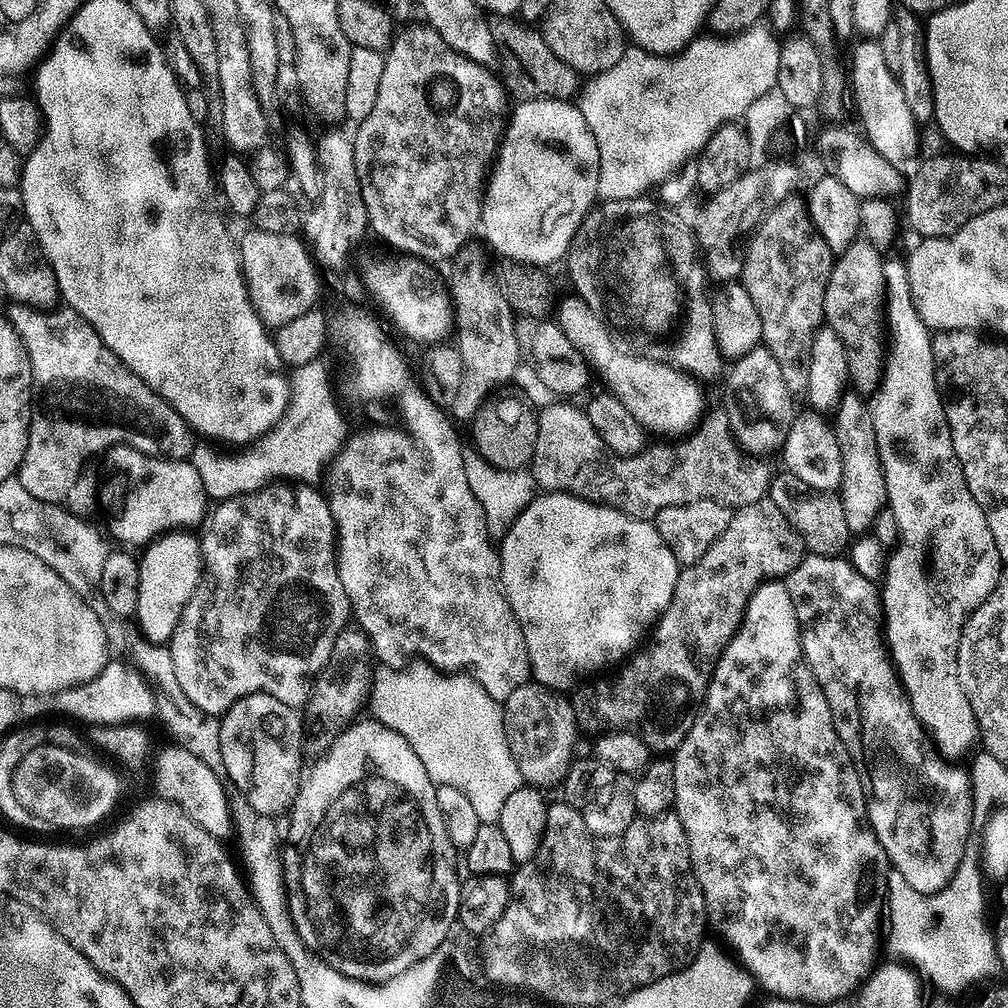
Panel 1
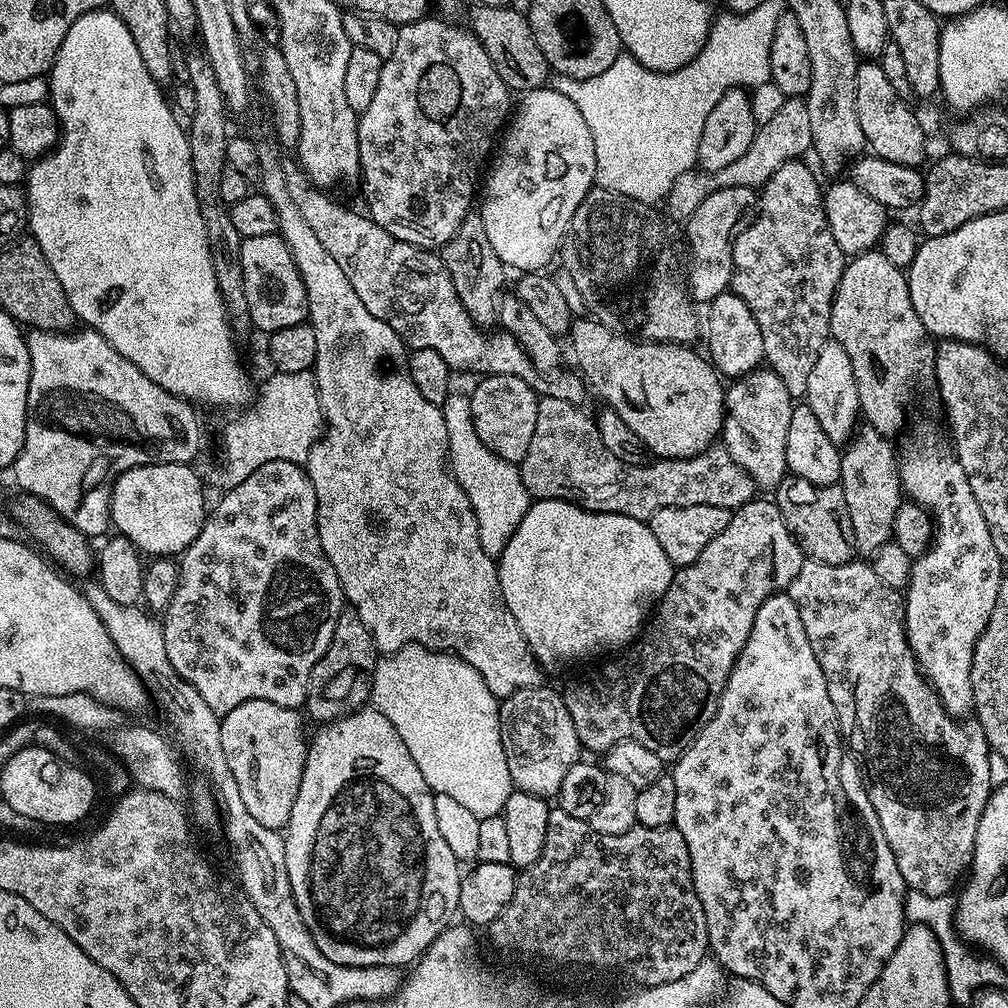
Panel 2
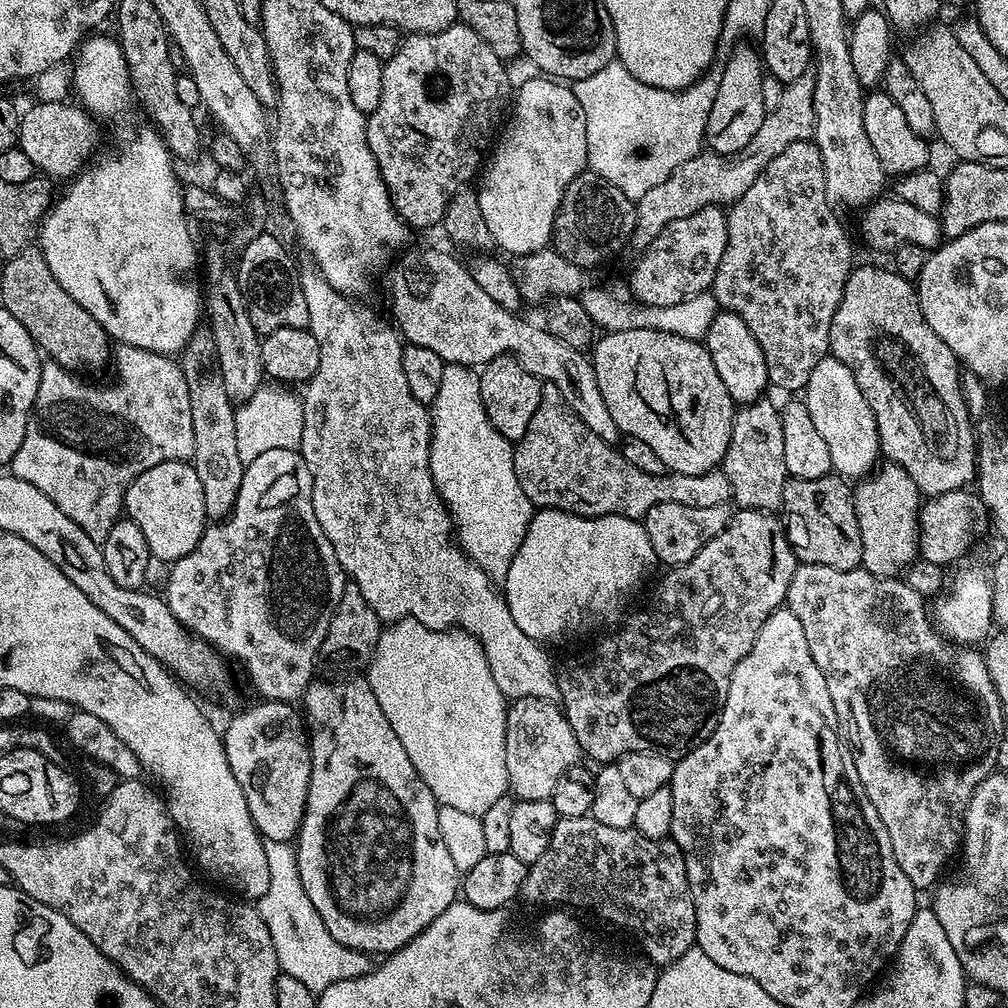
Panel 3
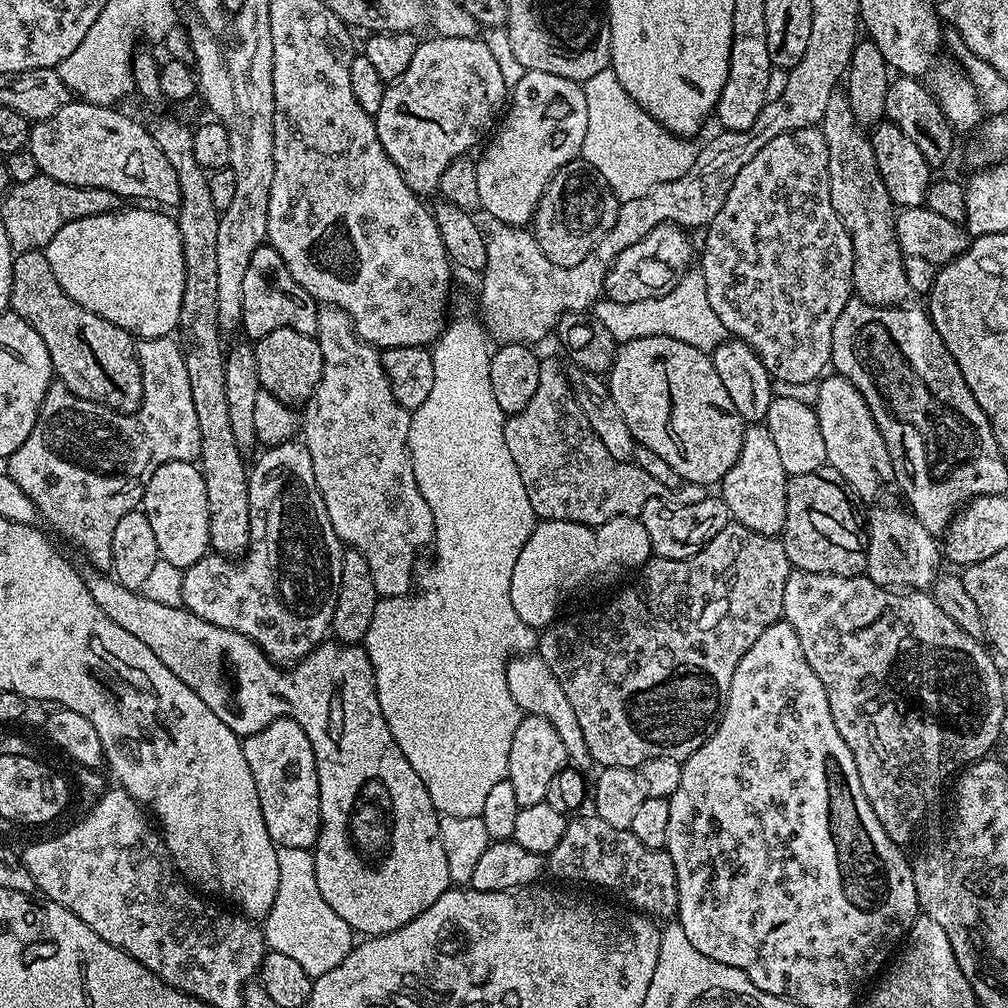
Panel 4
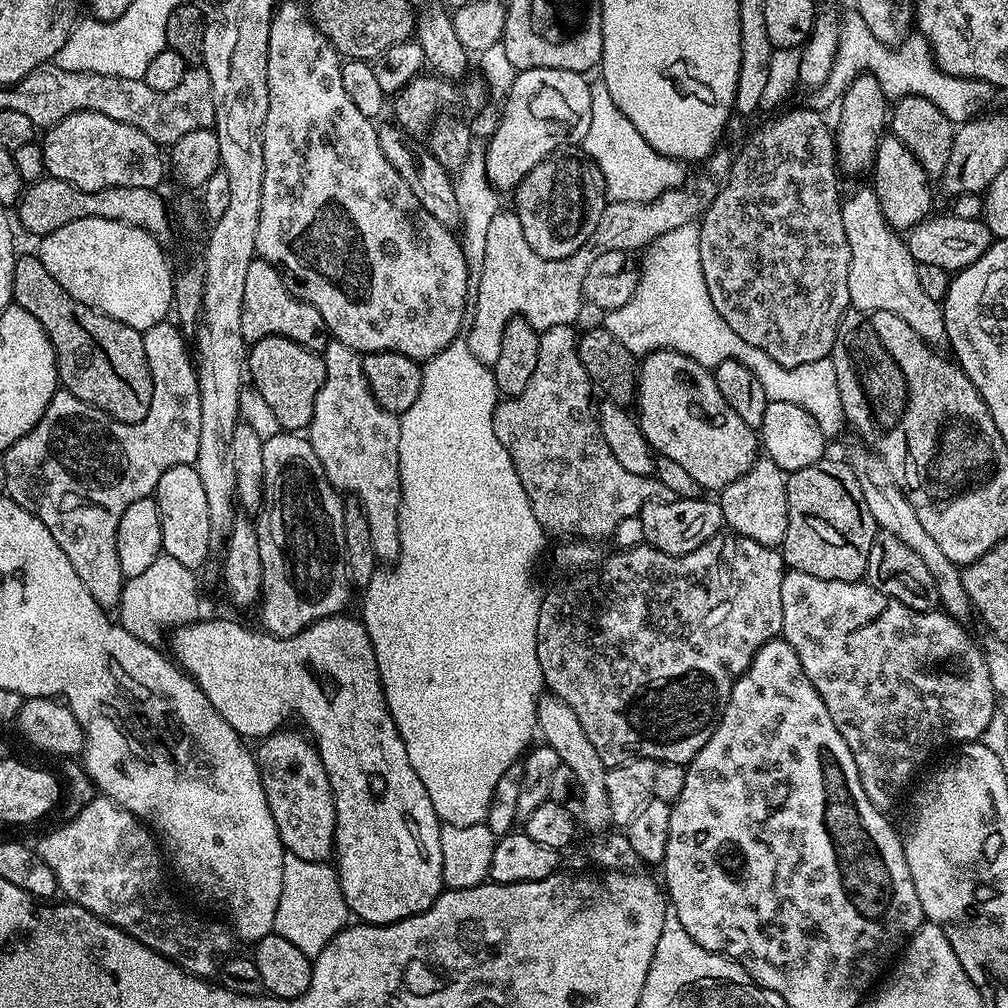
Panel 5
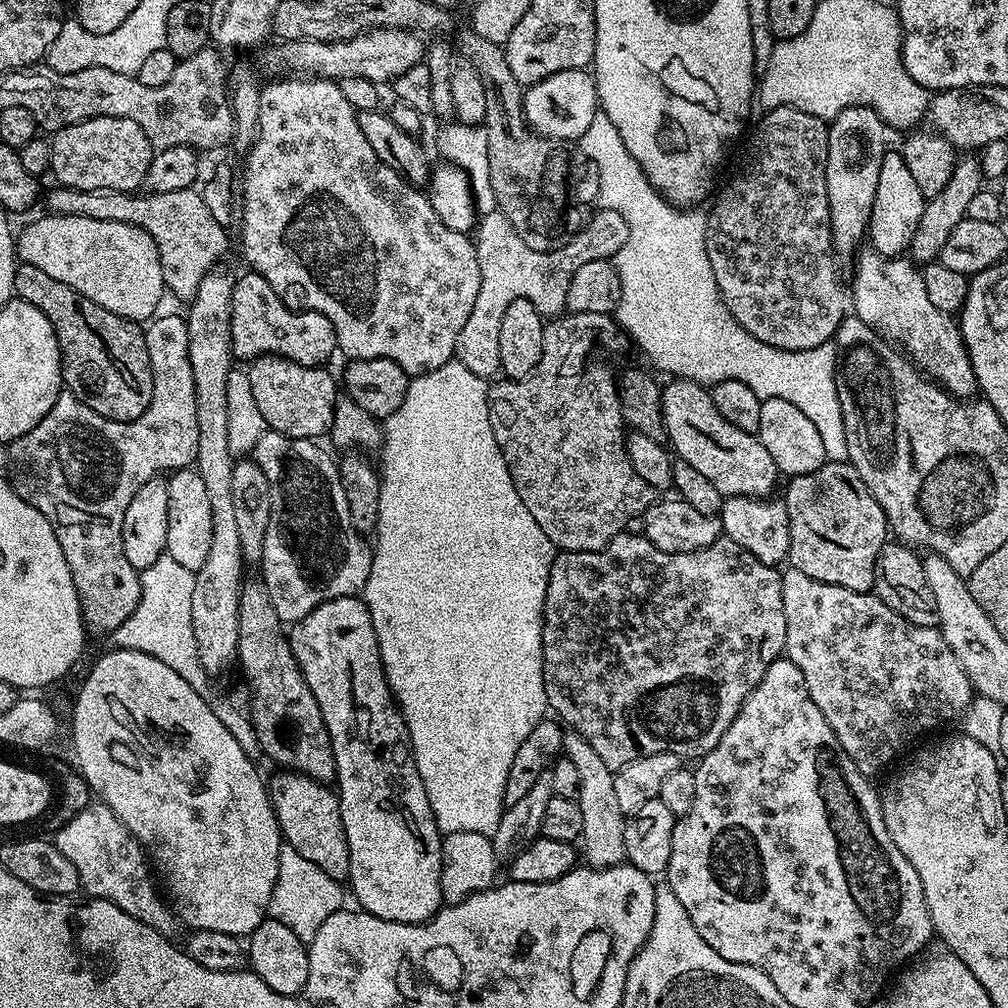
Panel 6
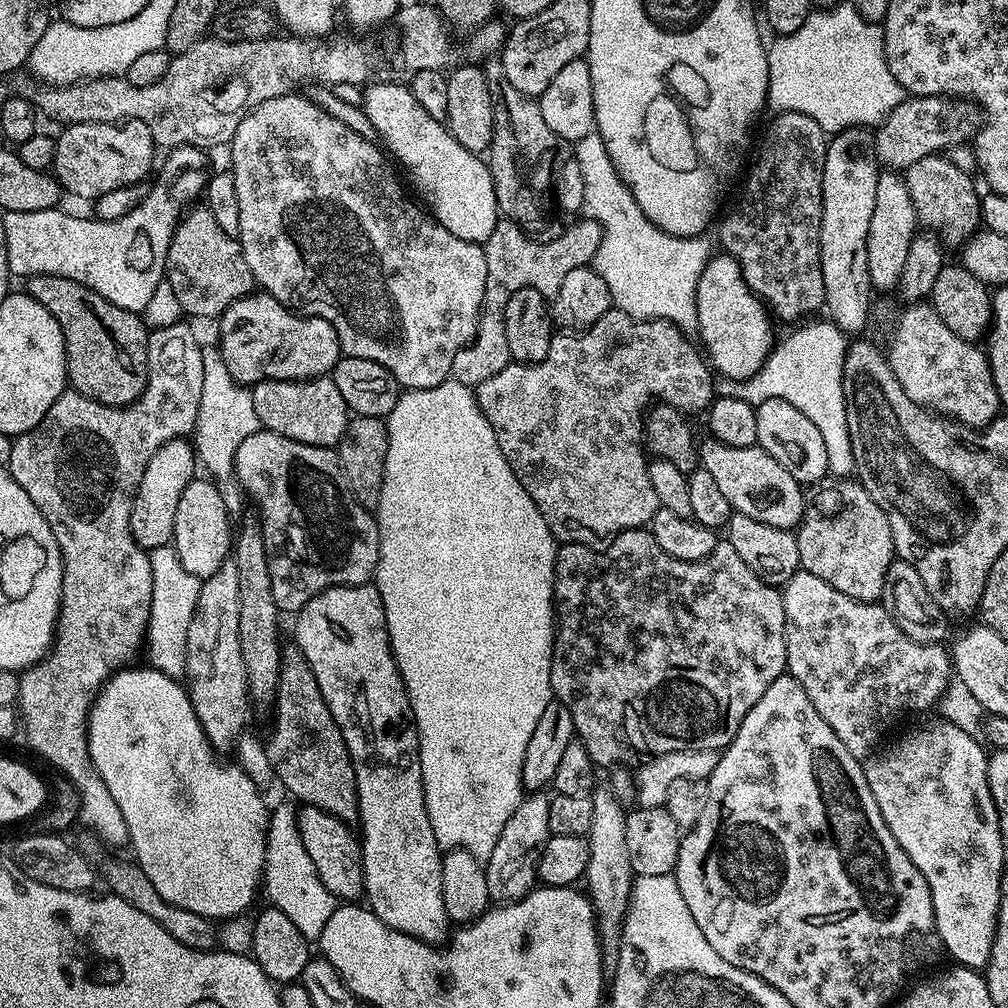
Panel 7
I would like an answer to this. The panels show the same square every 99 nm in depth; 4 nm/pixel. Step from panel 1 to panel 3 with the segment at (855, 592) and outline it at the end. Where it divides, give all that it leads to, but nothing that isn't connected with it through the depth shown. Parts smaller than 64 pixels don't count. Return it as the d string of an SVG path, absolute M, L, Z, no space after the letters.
M797 563L794 578L790 578L790 590L786 606L798 618L802 631L806 634L806 643L810 646L810 655L822 670L822 678L826 678L826 687L830 690L830 702L834 702L836 719L846 733L847 743L856 757L858 778L866 790L866 798L870 798L870 806L878 810L878 818L882 818L882 826L886 826L886 834L890 834L890 850L894 850L895 861L902 867L912 885L918 890L933 887L941 877L941 870L946 862L961 851L964 838L964 811L974 794L974 790L994 770L992 751L996 748L996 739L1000 736L1000 703L994 684L990 682L990 674L986 670L983 655L975 647L957 646L940 635L925 597L920 596L903 579L890 576L875 576L863 566L854 570L834 570L834 566L818 566L817 564Z

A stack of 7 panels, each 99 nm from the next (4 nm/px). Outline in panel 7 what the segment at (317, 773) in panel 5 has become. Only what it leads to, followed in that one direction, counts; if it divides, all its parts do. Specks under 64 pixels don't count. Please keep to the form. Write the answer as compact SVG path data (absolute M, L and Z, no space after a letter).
M311 806L301 807L297 811L296 825L300 828L302 846L306 846L306 854L310 854L310 862L314 862L318 878L322 878L322 886L326 886L337 901L359 901L364 896L364 867L360 864L357 833L353 829L351 832L348 829L351 827L334 814Z

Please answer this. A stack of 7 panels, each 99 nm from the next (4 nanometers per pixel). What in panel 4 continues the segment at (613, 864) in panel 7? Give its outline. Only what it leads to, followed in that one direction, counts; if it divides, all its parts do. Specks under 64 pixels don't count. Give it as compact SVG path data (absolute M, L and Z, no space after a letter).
M539 654L513 655L508 660L506 686L510 686L510 694L521 713L546 718L546 722L550 722L550 726L554 726L554 730L558 730L558 738L562 738L562 746L566 746L568 764L571 767L581 770L593 767L594 761L586 746L586 737L582 735L582 725L578 722L573 708L570 707L570 701L566 699L562 686L558 686L558 678L554 678L554 674L550 674L550 666L546 666L546 662L542 662Z

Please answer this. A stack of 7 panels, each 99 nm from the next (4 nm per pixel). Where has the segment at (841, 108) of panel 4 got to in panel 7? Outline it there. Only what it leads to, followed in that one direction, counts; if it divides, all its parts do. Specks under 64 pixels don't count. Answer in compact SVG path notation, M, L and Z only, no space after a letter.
M912 302L905 308L908 309L901 314L900 321L892 332L892 345L886 348L886 355L889 366L894 370L894 378L898 378L902 390L906 390L906 398L937 416L957 420L967 428L981 429L1001 415L1002 405L985 349L971 340L958 338L958 334L954 334L954 330L950 330L950 326L946 326L942 318L938 318L931 303Z

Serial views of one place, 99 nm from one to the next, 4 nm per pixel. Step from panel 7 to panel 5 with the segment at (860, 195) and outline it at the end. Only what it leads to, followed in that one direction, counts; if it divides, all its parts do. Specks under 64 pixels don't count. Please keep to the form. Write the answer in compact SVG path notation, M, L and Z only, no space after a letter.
M870 75L859 76L850 82L844 95L838 101L840 125L835 125L836 163L845 177L867 173L876 160L876 151L881 136L885 135L890 124L890 100L884 95L878 78Z

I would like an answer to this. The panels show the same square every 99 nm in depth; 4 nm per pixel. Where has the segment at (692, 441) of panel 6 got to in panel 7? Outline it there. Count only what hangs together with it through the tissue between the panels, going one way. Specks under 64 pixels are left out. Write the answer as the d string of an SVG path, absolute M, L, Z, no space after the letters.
M701 439L698 444L698 460L722 490L726 502L730 502L733 512L746 514L746 518L755 518L766 522L768 526L795 529L804 517L805 489L766 450L751 444L750 446L726 446L720 440Z

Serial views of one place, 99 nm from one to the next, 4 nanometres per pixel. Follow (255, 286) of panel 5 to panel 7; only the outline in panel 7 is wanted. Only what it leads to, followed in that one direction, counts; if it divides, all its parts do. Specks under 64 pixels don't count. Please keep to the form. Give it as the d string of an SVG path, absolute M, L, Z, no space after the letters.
M253 290L247 296L238 298L219 319L221 356L226 369L243 386L263 380L310 380L314 376L327 376L342 355L338 334L334 334L334 326L330 326L330 322L317 316L297 314L263 290Z

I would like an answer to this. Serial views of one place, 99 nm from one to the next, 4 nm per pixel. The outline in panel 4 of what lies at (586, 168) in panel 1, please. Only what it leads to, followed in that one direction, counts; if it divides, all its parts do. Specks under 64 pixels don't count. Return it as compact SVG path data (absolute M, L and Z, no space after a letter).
M525 71L524 77L517 84L513 83L510 88L510 103L502 116L502 123L495 129L494 135L487 141L488 149L484 152L484 157L476 160L476 169L478 170L478 198L480 199L480 208L488 211L493 216L493 221L501 224L510 224L513 226L524 226L532 219L536 213L538 202L550 182L550 178L559 168L566 166L571 160L577 159L583 153L584 139L586 138L586 94L583 87L577 81L570 78L558 78L558 74L542 74L541 72Z

